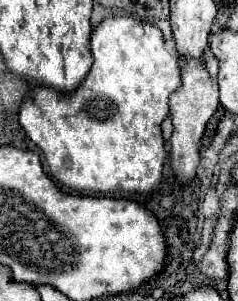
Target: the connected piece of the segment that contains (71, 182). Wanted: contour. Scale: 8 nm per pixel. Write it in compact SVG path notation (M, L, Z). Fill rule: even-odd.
M131 16L105 18L91 34L91 52L95 62L85 84L73 96L61 96L55 90L31 90L31 96L21 104L19 124L43 152L51 178L63 192L77 196L149 194L159 186L167 158L161 124L169 116L169 96L181 86L179 58L167 52L159 28Z

